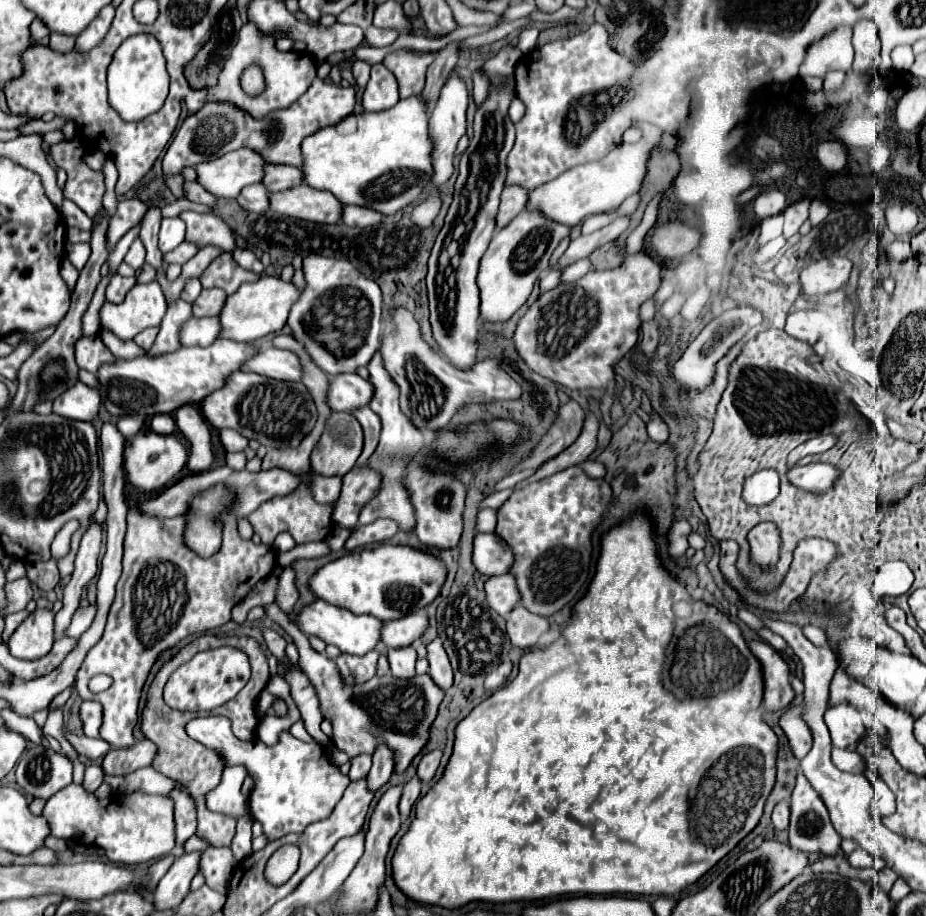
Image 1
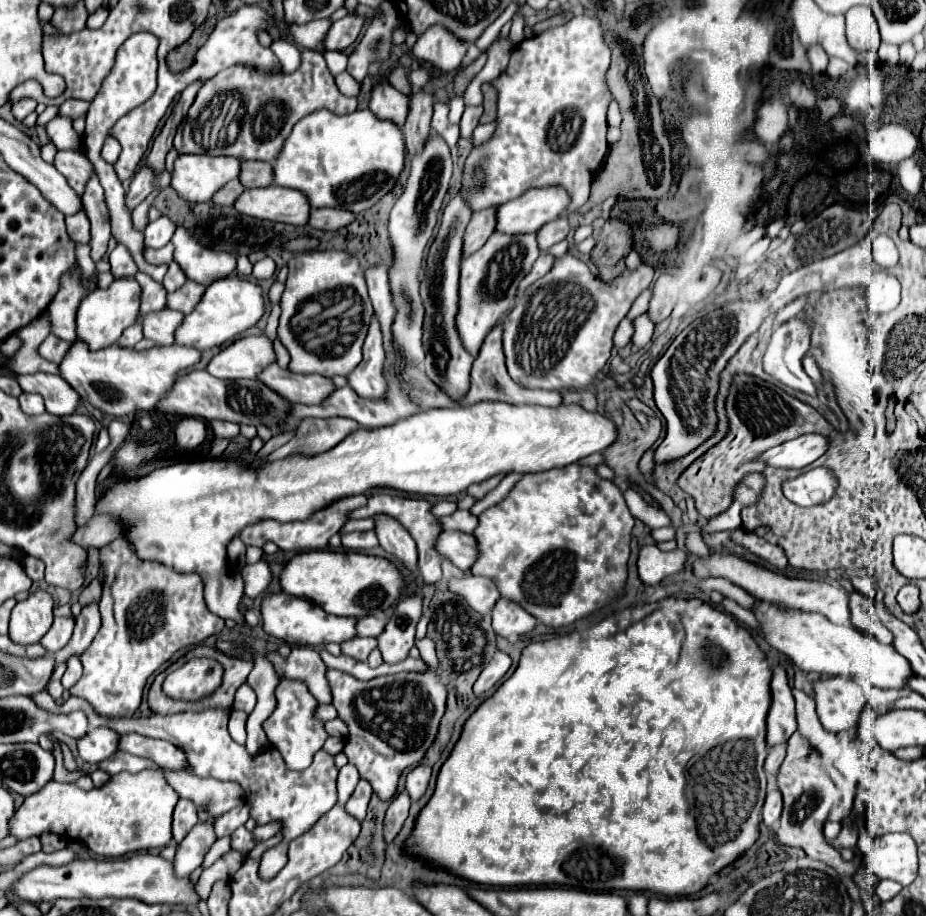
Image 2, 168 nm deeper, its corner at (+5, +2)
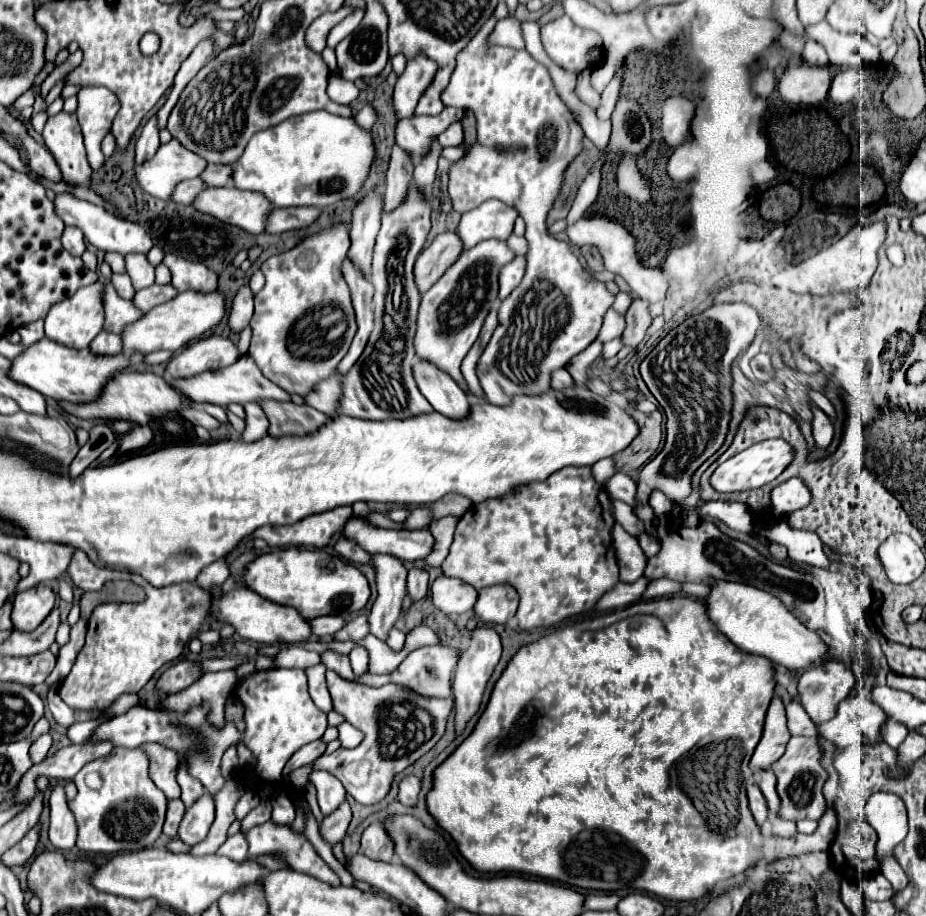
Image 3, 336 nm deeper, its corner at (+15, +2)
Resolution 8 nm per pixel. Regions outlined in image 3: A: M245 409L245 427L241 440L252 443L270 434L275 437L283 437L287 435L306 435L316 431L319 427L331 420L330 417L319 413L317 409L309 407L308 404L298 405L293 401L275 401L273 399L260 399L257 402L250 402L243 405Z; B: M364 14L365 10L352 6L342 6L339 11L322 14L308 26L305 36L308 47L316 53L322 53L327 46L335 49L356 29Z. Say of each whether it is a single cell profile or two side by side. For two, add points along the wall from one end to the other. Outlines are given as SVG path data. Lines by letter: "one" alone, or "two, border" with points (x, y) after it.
A: two, border (257, 401), (268, 422), (267, 433)
B: two, border (356, 7), (353, 12), (341, 20), (329, 32), (326, 37), (327, 45)

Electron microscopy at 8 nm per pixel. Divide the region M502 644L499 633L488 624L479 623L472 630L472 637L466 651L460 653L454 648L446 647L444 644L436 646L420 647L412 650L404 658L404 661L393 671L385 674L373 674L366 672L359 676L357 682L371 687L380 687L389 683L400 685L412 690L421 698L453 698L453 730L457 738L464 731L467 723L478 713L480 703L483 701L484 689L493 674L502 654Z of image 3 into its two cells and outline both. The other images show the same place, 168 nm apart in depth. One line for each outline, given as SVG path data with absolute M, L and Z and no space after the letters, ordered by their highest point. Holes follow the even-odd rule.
M479 623L472 630L472 637L466 651L462 653L451 680L451 692L453 698L453 730L454 737L457 738L464 731L467 723L478 713L480 703L483 701L484 689L493 674L496 665L500 661L502 654L502 644L499 633L495 628L488 624Z
M444 644L429 647L424 646L412 650L393 671L385 674L366 672L364 675L359 676L357 682L371 687L380 687L389 683L400 685L427 700L431 698L451 698L451 680L453 679L453 671L455 671L455 665L457 665L459 658L460 653L456 649L446 647Z

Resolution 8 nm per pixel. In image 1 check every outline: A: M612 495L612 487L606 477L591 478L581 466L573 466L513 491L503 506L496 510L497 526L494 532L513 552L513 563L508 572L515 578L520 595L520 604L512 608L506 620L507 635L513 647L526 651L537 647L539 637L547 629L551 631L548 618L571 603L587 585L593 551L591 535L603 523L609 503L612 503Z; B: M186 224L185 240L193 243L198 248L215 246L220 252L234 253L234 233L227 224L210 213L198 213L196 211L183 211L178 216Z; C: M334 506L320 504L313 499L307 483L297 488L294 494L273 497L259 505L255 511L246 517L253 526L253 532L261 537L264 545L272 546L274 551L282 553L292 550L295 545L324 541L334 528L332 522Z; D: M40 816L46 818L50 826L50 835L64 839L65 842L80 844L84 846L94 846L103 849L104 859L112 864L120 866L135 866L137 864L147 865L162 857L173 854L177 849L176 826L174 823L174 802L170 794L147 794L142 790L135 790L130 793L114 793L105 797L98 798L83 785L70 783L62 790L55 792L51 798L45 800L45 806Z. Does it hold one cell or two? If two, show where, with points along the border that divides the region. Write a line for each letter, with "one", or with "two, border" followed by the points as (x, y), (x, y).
A: two, border (519, 604), (522, 604), (531, 612), (541, 614), (547, 618)
B: one
C: two, border (296, 543), (286, 531), (282, 531), (273, 540), (272, 546)
D: one

